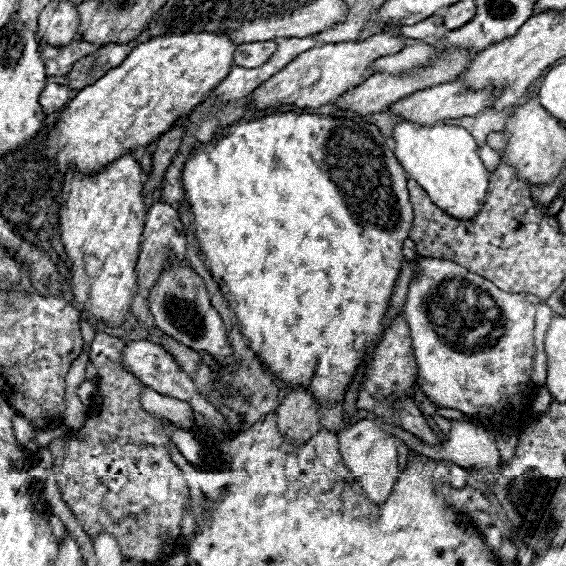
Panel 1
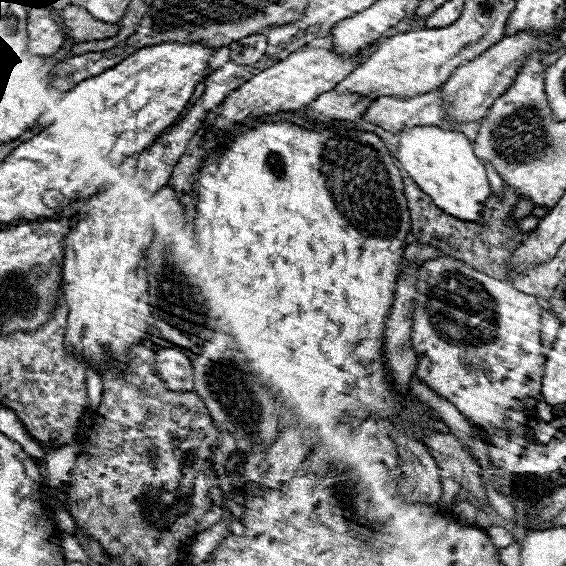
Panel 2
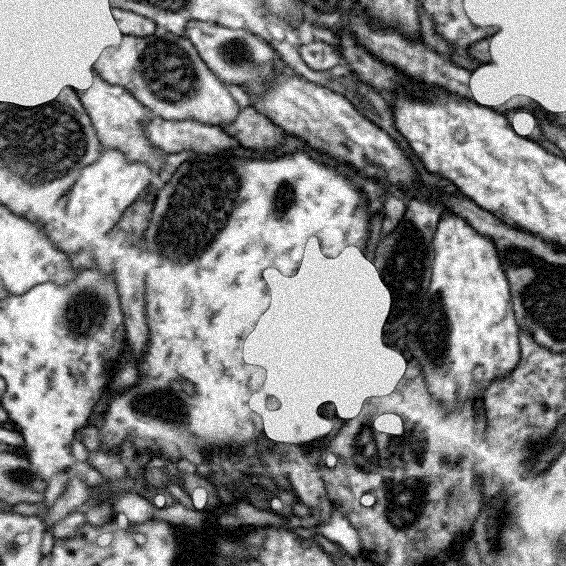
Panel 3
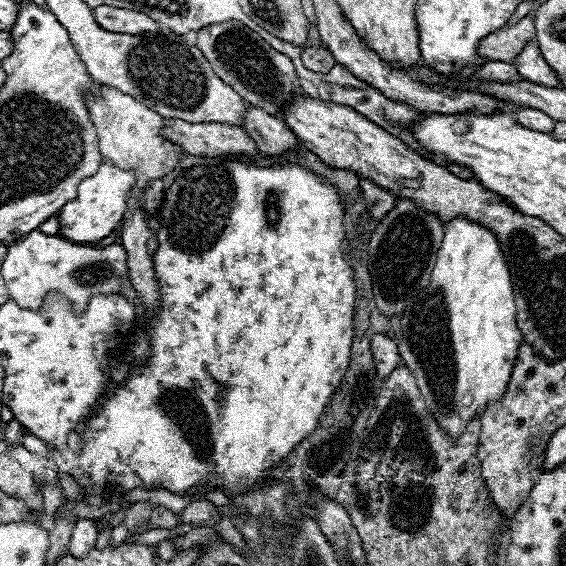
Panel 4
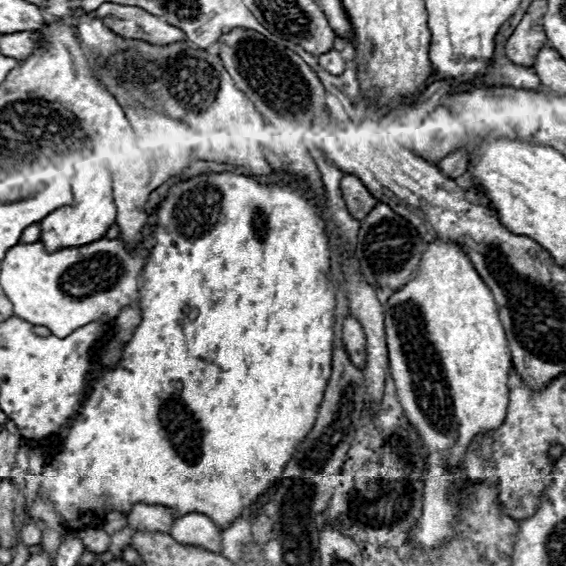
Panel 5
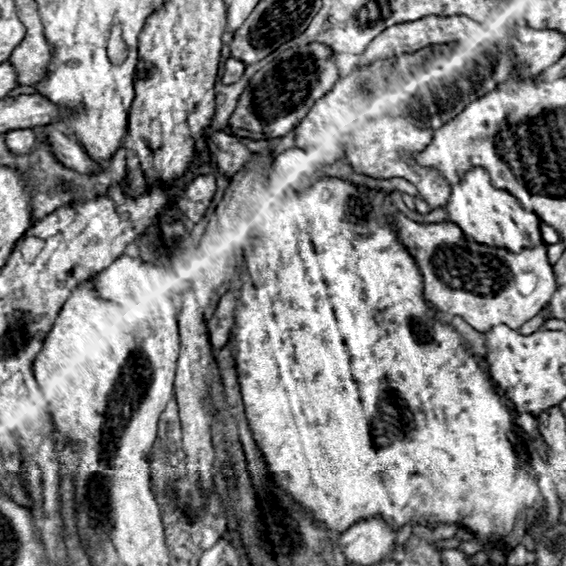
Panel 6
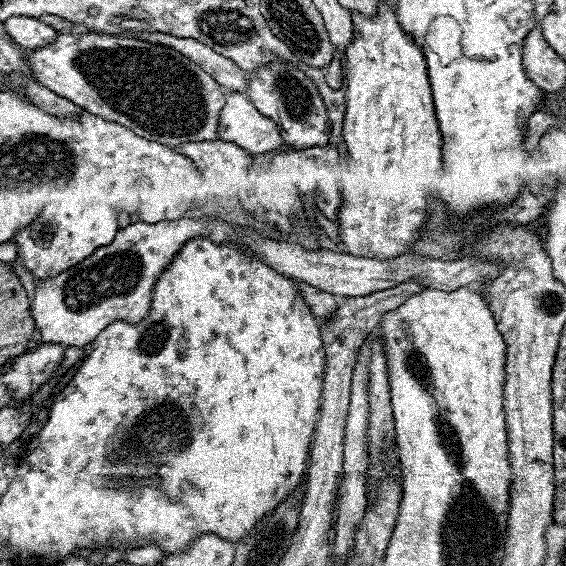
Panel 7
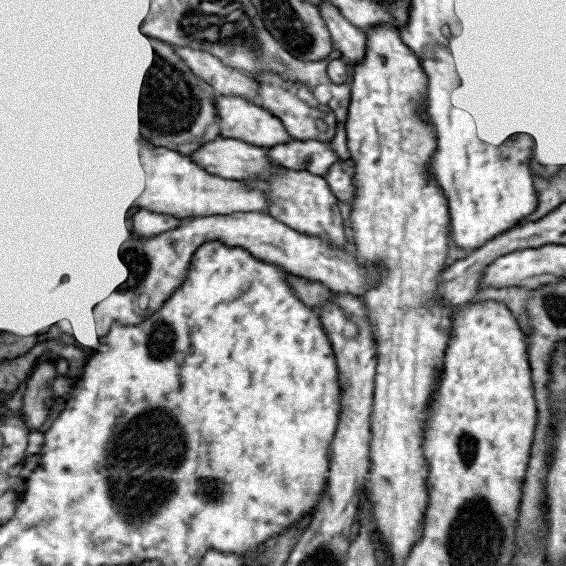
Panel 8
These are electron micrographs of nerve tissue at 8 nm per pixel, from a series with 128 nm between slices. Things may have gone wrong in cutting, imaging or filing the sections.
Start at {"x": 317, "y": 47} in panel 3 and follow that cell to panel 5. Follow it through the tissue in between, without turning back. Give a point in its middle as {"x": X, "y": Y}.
{"x": 331, "y": 63}

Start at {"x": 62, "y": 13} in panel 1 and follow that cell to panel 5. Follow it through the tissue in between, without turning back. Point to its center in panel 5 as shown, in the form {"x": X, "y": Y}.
{"x": 552, "y": 72}

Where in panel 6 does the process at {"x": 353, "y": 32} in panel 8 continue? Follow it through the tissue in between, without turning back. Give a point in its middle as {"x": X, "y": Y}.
{"x": 243, "y": 3}

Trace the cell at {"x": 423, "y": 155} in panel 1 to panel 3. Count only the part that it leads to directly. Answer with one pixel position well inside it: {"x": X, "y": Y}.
{"x": 98, "y": 196}

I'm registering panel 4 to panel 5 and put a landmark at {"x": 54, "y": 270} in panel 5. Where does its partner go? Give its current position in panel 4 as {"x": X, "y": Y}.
{"x": 58, "y": 266}

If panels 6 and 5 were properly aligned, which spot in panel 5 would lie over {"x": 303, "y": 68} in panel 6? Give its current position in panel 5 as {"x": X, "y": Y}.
{"x": 263, "y": 62}

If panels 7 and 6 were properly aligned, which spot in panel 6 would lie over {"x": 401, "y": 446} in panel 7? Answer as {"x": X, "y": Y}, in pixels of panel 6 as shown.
{"x": 153, "y": 447}

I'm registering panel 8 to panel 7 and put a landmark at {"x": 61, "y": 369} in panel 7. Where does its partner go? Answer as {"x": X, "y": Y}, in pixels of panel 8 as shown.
{"x": 72, "y": 363}

